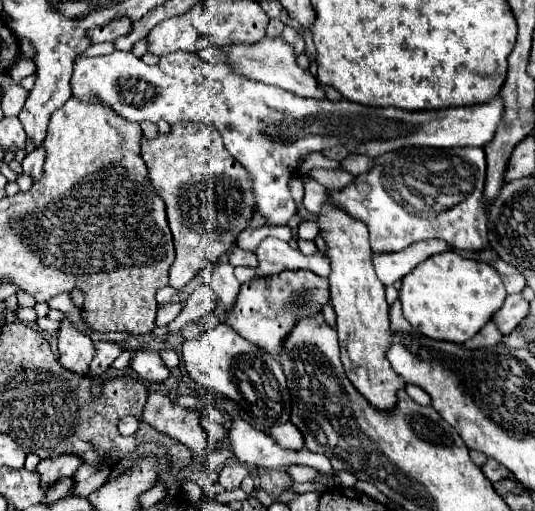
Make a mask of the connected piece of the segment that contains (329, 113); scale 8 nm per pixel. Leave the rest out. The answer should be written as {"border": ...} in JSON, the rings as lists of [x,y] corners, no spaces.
{"border":[[[112,51],[110,55],[100,57],[80,57],[74,63],[72,73],[72,95],[78,101],[98,99],[102,105],[116,111],[126,121],[152,121],[166,119],[170,125],[176,121],[204,121],[212,123],[222,139],[224,147],[230,155],[240,161],[248,173],[252,175],[252,187],[256,195],[256,209],[266,215],[266,225],[286,225],[294,215],[296,205],[288,191],[288,181],[296,173],[300,159],[310,151],[322,151],[324,147],[348,147],[350,153],[360,153],[368,157],[378,157],[386,151],[394,151],[400,147],[436,147],[436,149],[452,149],[452,147],[484,147],[492,137],[502,119],[502,99],[496,97],[492,103],[472,105],[472,107],[452,107],[452,109],[436,109],[436,111],[404,111],[396,107],[364,107],[352,101],[328,101],[328,99],[304,99],[292,95],[290,91],[282,91],[280,87],[264,85],[260,81],[252,81],[236,71],[232,71],[224,63],[208,63],[198,53],[176,51],[168,57],[162,57],[158,65],[150,67],[142,59],[132,53]]]}

